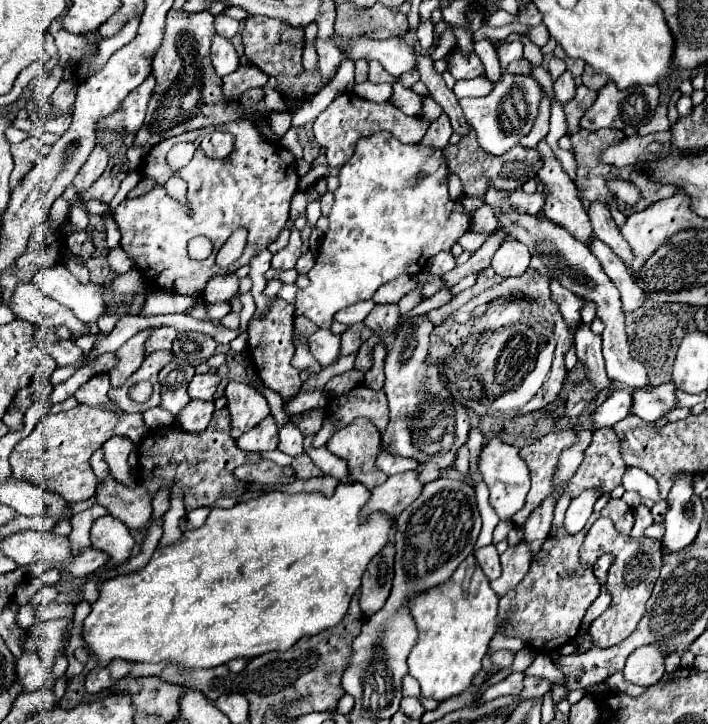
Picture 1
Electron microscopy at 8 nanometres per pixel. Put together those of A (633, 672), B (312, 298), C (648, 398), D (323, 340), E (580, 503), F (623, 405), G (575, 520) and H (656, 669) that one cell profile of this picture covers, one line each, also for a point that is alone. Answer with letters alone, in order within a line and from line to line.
A H
B
C
D
E G
F

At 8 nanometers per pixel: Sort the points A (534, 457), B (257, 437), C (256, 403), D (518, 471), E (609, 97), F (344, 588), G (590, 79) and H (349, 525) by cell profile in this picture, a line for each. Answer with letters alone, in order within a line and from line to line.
A
B
C
D
E
F H
G

